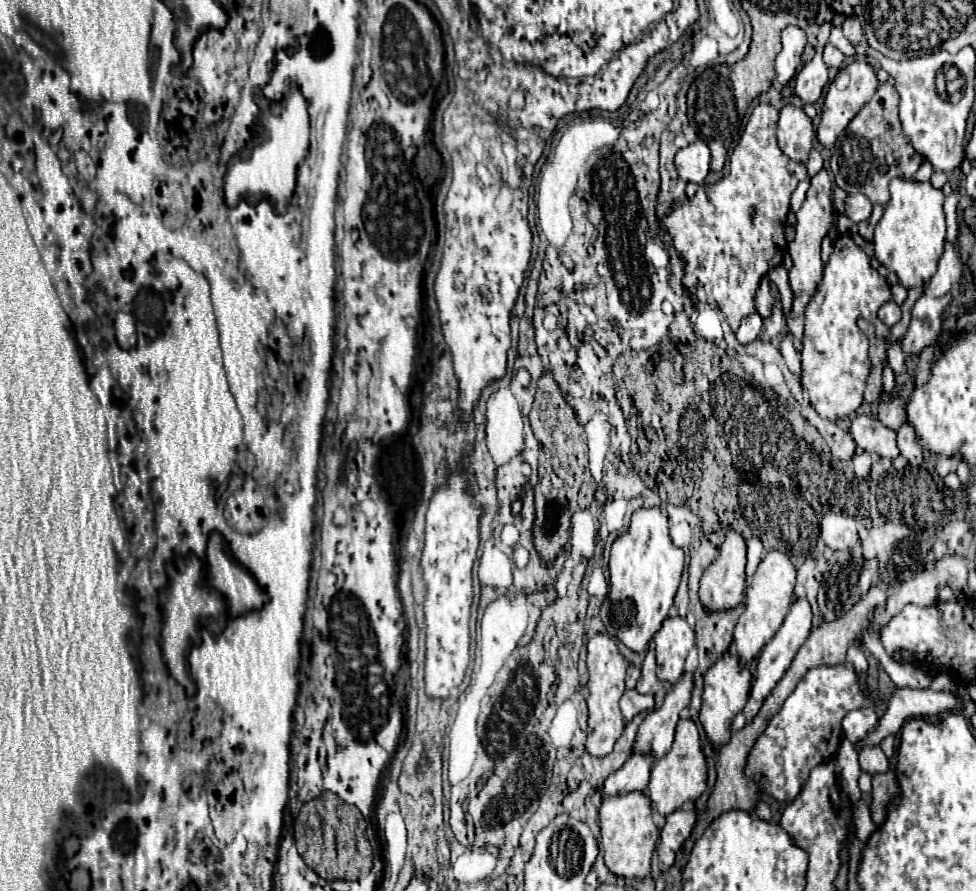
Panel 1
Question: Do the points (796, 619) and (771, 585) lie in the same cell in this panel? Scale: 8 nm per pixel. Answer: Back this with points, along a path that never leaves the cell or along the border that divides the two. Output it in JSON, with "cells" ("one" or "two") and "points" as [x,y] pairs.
{"cells":"two","points":[[756,661],[759,652],[772,640],[772,637],[782,626],[784,617],[788,614],[794,597]]}

